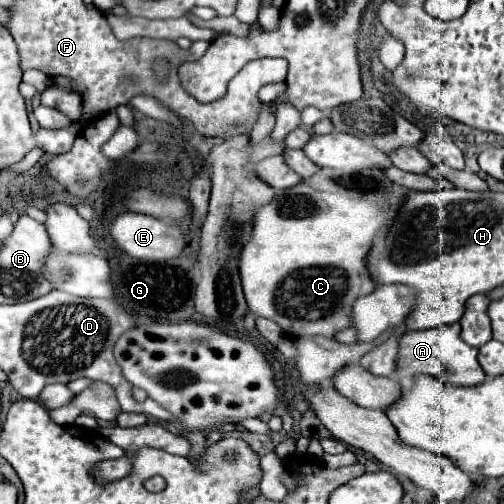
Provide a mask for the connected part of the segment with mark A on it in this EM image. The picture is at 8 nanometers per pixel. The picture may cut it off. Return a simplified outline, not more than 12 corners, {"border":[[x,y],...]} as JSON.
{"border":[[460,326],[400,336],[396,378],[428,374],[450,386],[486,380]]}

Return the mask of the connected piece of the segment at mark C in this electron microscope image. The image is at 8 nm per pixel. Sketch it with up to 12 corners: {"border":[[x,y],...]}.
{"border":[[308,184],[258,208],[240,274],[286,336],[376,288],[382,210]]}

